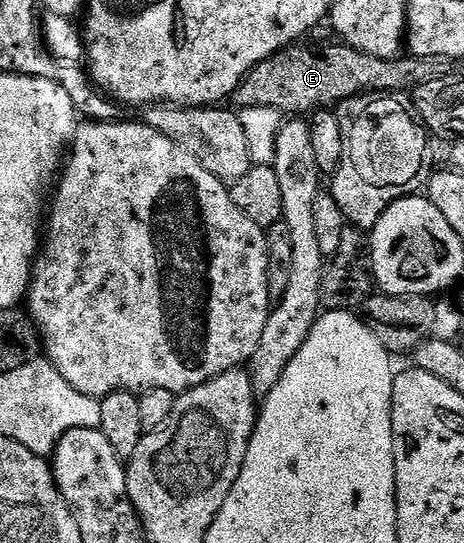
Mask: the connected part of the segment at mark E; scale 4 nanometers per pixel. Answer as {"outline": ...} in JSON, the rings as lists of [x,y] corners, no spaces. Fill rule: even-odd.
{"outline":[[[300,44],[279,50],[272,58],[259,62],[240,81],[234,102],[240,106],[278,110],[288,116],[304,116],[321,108],[335,108],[340,102],[365,92],[411,91],[432,78],[442,78],[446,74],[446,70],[440,67],[443,65],[433,64],[422,58],[379,58],[363,54],[352,46],[335,45],[326,47],[321,54],[311,54],[310,51],[303,50],[303,45]]]}

